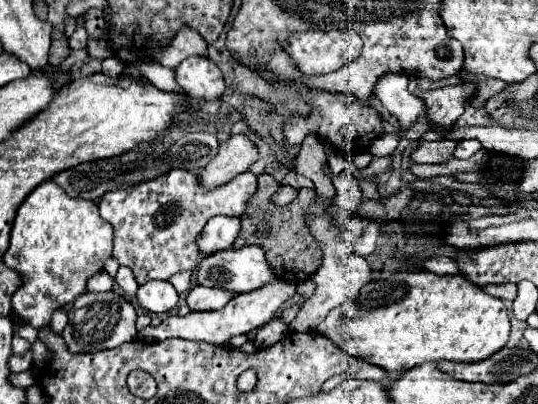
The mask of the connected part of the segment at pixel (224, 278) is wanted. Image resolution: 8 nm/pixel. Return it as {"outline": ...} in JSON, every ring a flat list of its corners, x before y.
{"outline":[[244,246,240,250,222,250,212,256,202,258,202,262,198,264,198,270,196,270,196,280,198,280,198,284,208,286,208,288,224,288,234,294,244,294,244,292,258,290,266,284,272,284,276,280,276,276,274,276,274,270,270,268,270,264,266,262,266,254,262,254,262,248]]}

